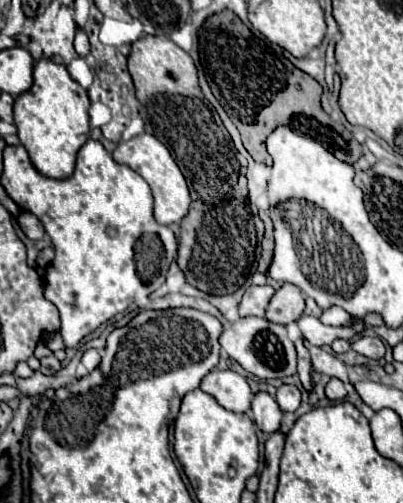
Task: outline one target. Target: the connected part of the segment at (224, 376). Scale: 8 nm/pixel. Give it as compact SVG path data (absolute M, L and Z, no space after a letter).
M211 370L199 386L205 394L211 394L219 406L231 412L247 412L251 408L253 392L247 380L233 370Z

